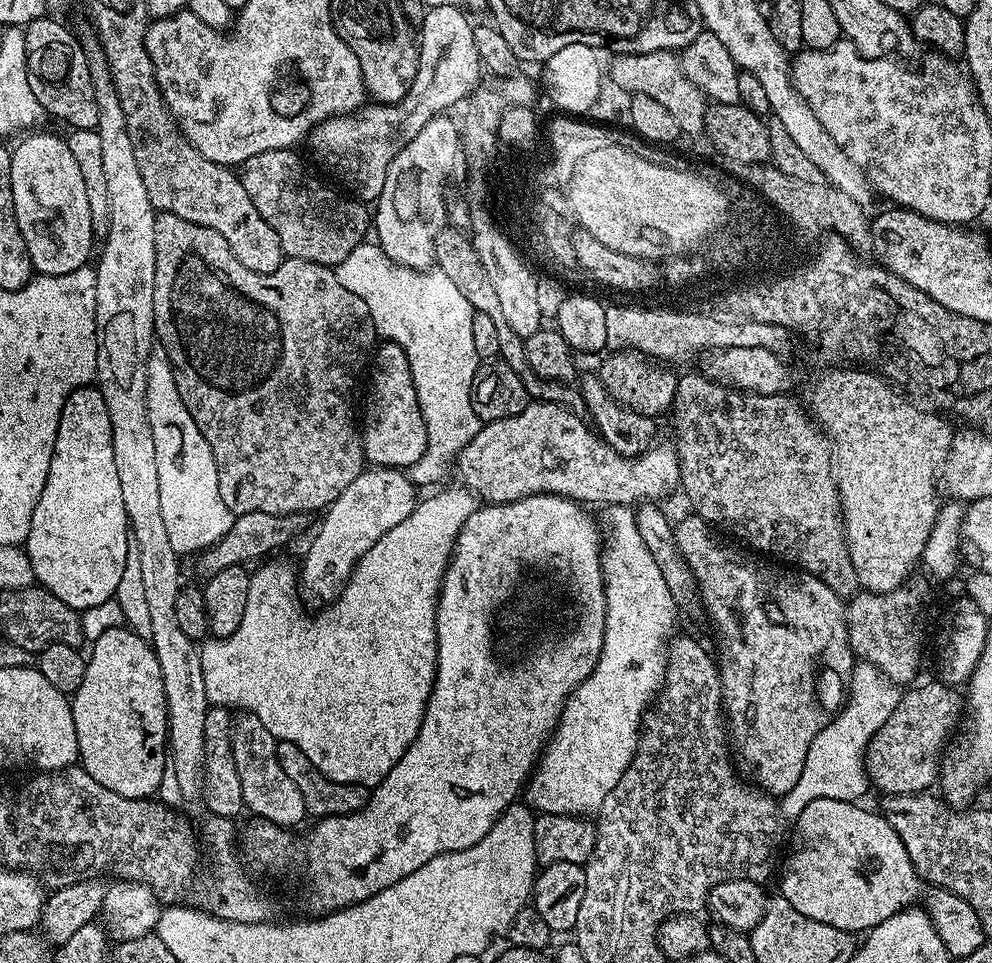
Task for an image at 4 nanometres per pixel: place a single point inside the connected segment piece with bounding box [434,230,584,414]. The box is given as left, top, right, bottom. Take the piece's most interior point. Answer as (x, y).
(456, 257)

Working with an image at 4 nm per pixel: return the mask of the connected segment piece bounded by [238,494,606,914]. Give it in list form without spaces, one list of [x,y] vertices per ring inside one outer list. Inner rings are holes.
[[[542,494],[540,496],[527,496],[521,500],[515,500],[509,504],[490,504],[485,503],[483,506],[477,507],[474,514],[470,514],[470,518],[466,520],[462,526],[462,530],[456,539],[456,545],[452,551],[452,557],[448,559],[448,569],[444,571],[444,581],[440,584],[440,596],[436,600],[436,681],[432,687],[432,693],[428,699],[428,705],[424,711],[424,717],[420,723],[418,734],[414,738],[414,742],[406,750],[406,754],[402,754],[396,765],[384,777],[379,785],[371,789],[366,806],[362,810],[358,810],[349,816],[326,816],[315,821],[316,824],[309,830],[305,836],[295,836],[295,831],[280,828],[274,822],[269,820],[261,820],[259,818],[249,819],[249,824],[242,828],[238,836],[238,848],[242,853],[242,860],[245,865],[253,873],[269,872],[272,876],[284,876],[287,872],[297,872],[304,879],[304,904],[309,908],[309,913],[312,914],[327,914],[336,911],[338,908],[348,908],[351,904],[360,904],[364,900],[369,900],[374,894],[378,894],[382,890],[386,890],[386,886],[394,886],[394,882],[398,882],[402,878],[406,878],[406,874],[414,874],[414,870],[418,870],[418,866],[426,866],[426,862],[436,859],[443,852],[467,852],[470,846],[474,846],[478,842],[482,842],[482,838],[486,836],[494,826],[494,822],[498,822],[498,818],[506,811],[510,805],[517,803],[516,796],[525,791],[526,785],[538,764],[538,757],[543,753],[547,743],[552,739],[552,733],[556,730],[556,723],[560,721],[560,715],[564,709],[564,704],[571,696],[576,687],[579,686],[592,673],[594,666],[600,657],[602,650],[602,642],[604,641],[604,615],[606,614],[606,598],[604,597],[604,575],[600,569],[600,557],[602,555],[602,543],[600,544],[600,528],[596,525],[596,520],[591,516],[589,509],[585,505],[568,500],[565,496],[551,496],[550,494]]]

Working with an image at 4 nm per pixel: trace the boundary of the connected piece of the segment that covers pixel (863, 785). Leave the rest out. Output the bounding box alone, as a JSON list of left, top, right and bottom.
[779,659,901,821]

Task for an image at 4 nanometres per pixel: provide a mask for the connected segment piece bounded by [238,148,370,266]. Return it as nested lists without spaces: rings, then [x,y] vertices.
[[[271,148],[262,154],[254,154],[254,158],[250,158],[239,169],[240,181],[242,186],[246,186],[246,194],[250,194],[250,202],[258,206],[258,214],[262,214],[262,218],[270,222],[274,234],[278,234],[278,242],[282,242],[285,257],[315,264],[338,265],[342,258],[346,258],[346,254],[350,254],[350,250],[365,243],[367,236],[364,235],[370,232],[369,205],[344,194],[339,196],[334,189],[315,180],[294,153],[292,148]]]

